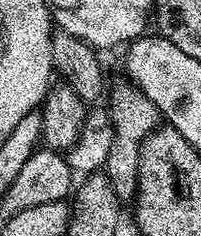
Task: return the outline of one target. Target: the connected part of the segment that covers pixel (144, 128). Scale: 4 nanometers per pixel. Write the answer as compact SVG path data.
M133 84L118 86L115 90L113 87L108 94L108 109L110 123L114 126L114 139L104 174L110 179L110 187L114 190L115 199L119 203L130 204L138 193L138 161L142 155L142 141L159 129L160 115L156 104L152 104L152 100L148 100Z

